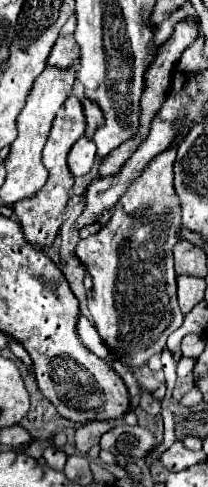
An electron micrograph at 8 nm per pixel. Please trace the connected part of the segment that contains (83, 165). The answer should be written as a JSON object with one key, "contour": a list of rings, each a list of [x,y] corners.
{"contour":[[[82,136],[73,146],[68,155],[68,167],[74,177],[86,175],[96,159],[96,145],[94,141]]]}

